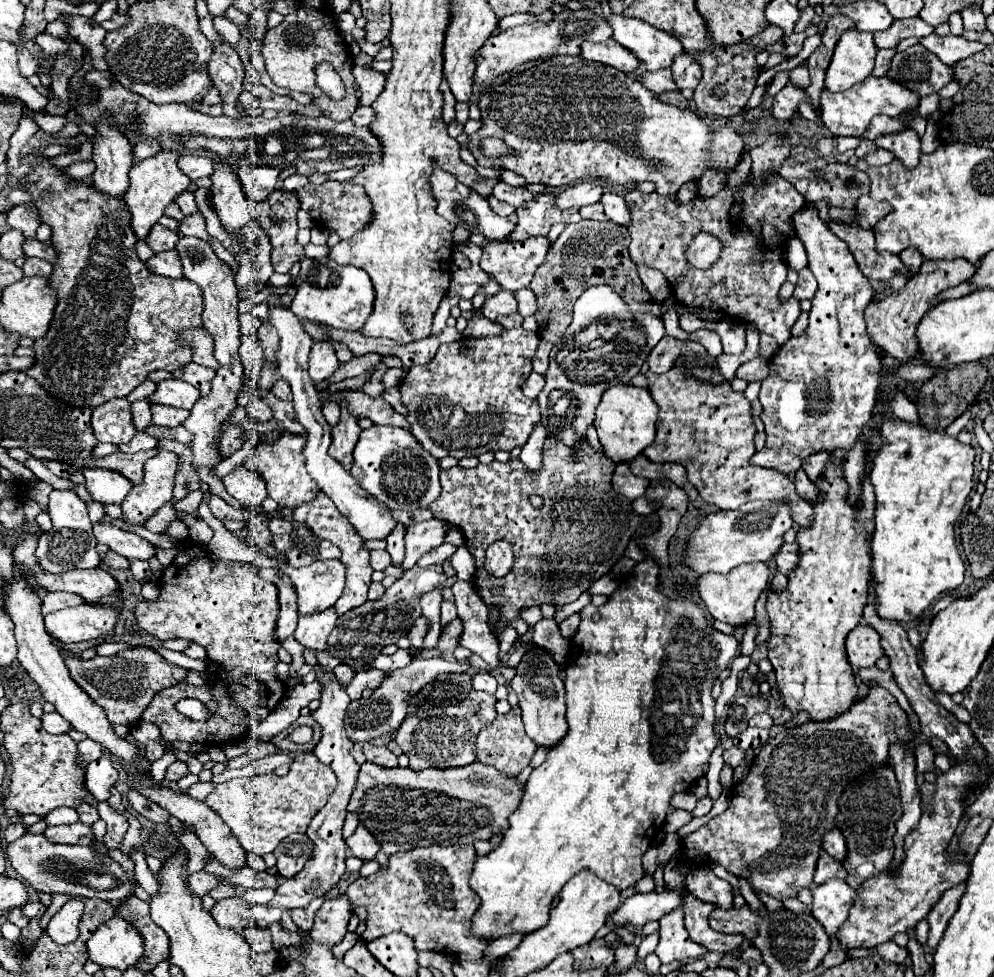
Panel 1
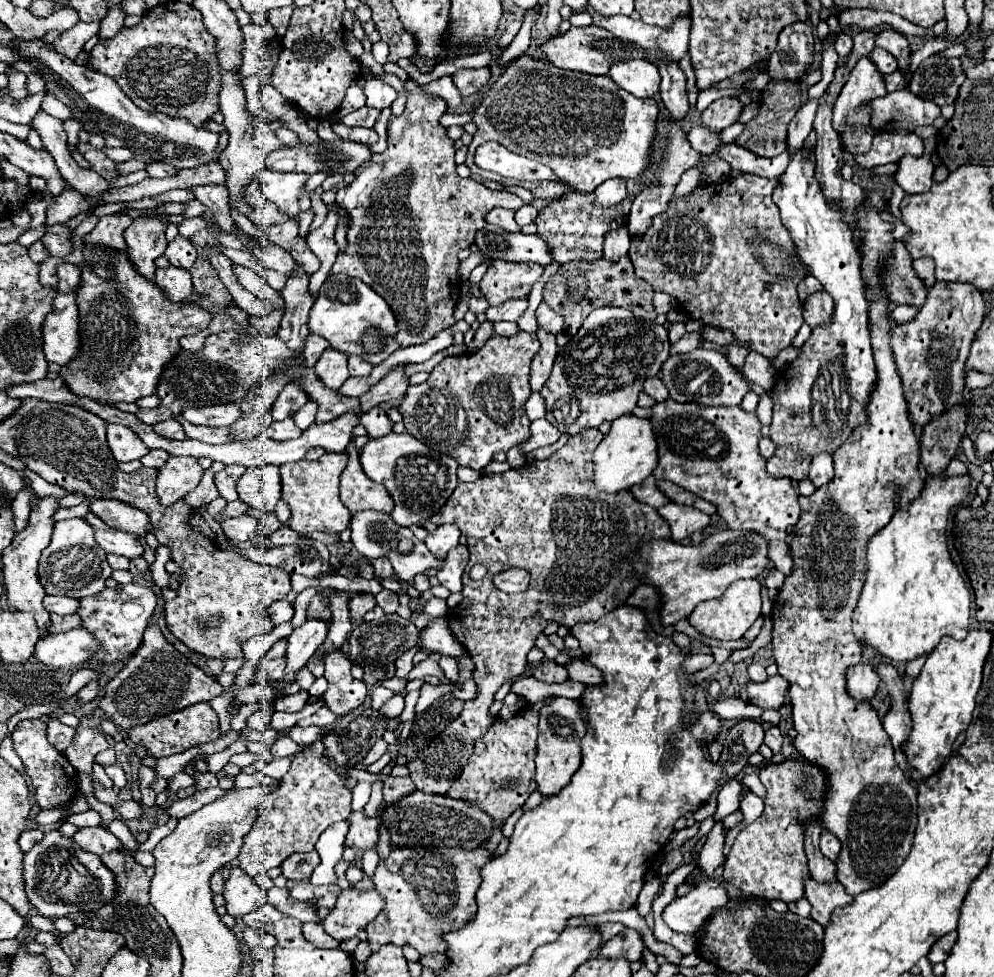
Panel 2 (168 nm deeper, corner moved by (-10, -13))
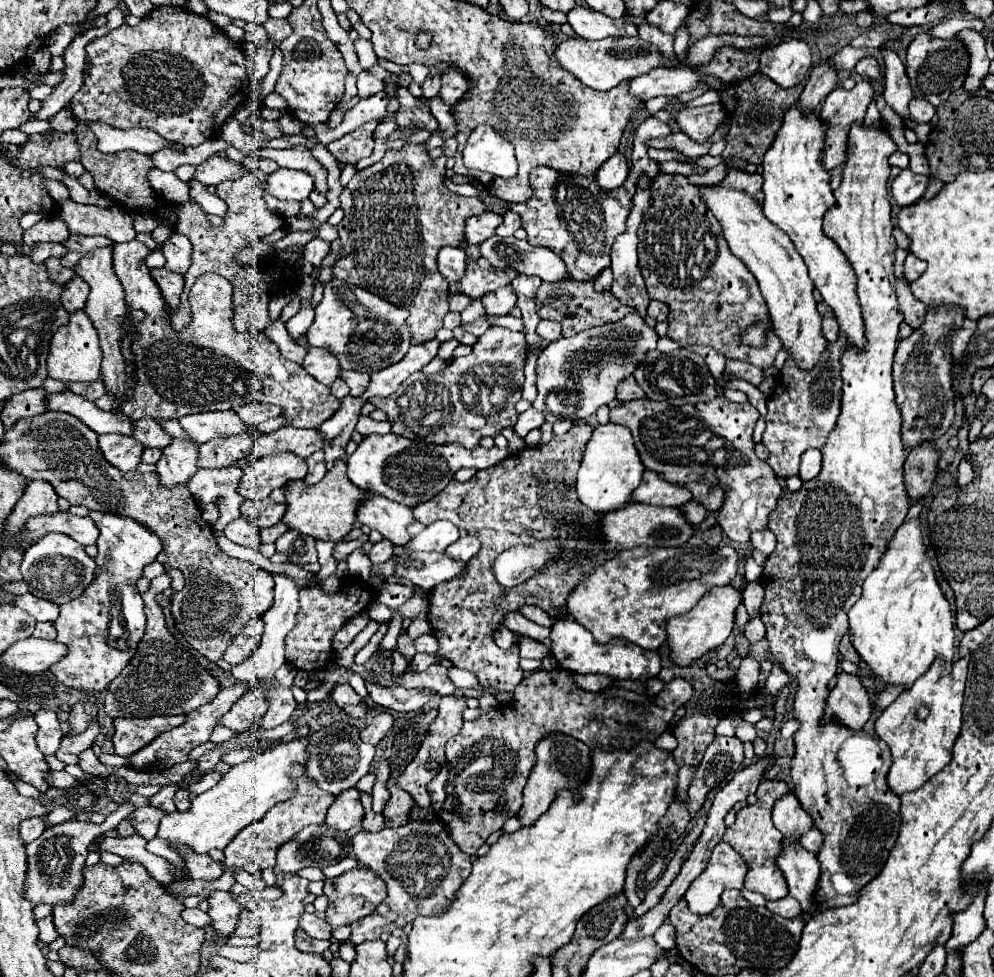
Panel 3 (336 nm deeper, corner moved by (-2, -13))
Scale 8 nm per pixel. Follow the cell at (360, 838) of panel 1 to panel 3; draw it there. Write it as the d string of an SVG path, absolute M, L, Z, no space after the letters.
M346 789L338 793L328 807L326 825L334 831L352 831L360 827L364 819L364 807L360 805L360 793L356 789Z

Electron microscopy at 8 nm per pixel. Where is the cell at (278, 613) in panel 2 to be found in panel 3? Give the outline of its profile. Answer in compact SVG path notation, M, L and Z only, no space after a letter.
M262 617L254 619L236 639L234 643L226 649L224 653L224 661L228 661L230 665L238 665L242 661L246 661L250 655L256 653L258 649L258 641L262 641Z

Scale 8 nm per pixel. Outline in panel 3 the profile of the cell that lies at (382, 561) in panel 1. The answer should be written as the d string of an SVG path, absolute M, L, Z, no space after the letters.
M382 539L382 541L374 543L374 547L372 547L372 551L370 551L368 557L370 557L372 563L384 563L384 561L388 561L392 557L392 543L388 539Z

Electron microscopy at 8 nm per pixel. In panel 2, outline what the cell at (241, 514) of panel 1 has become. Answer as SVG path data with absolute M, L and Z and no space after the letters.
M242 515L242 517L232 517L222 521L222 531L230 541L252 541L256 535L256 519L252 515Z

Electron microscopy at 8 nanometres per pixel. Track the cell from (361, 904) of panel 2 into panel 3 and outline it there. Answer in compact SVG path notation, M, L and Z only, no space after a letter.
M358 867L358 869L342 873L336 879L326 879L324 895L328 897L326 921L330 927L340 927L340 925L350 925L350 923L370 915L386 899L386 883L382 883L382 879L372 869Z

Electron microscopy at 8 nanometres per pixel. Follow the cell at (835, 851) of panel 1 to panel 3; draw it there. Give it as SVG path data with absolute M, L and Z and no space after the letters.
M812 827L812 829L802 837L802 845L804 845L806 849L814 851L814 853L818 853L818 851L820 851L822 841L824 841L824 835L822 835L816 827Z

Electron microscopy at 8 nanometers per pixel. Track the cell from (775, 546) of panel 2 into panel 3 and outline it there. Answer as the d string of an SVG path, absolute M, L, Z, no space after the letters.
M768 529L754 531L754 535L750 537L750 543L754 549L762 551L764 555L770 555L770 551L774 551L774 547L776 547L776 537Z

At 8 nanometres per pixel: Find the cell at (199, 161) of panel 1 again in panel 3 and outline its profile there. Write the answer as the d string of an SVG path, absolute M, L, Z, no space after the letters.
M212 155L208 157L204 163L200 163L196 167L196 175L194 179L200 181L202 185L210 187L210 185L218 185L222 181L228 181L228 179L238 179L246 173L248 169L240 163L234 163L230 159L224 159L224 157L218 157L218 155Z

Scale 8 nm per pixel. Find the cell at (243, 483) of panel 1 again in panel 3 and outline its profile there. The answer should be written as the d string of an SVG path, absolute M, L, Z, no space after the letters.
M292 453L260 457L248 469L244 469L238 493L244 499L266 499L274 489L284 487L290 481L304 479L306 473L306 459L294 457Z

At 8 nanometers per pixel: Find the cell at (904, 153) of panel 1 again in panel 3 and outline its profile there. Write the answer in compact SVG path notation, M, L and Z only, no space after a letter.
M904 169L894 181L892 181L892 195L900 207L908 207L918 203L924 197L926 185L928 185L926 175L916 175L910 169Z

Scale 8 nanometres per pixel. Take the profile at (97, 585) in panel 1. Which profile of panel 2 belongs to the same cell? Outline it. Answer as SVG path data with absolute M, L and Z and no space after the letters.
M46 595L44 597L44 607L50 613L58 613L58 615L70 615L78 611L80 601L74 597L66 597L66 595Z

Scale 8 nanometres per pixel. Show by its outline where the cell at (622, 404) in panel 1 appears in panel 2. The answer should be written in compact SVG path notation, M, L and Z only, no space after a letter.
M632 413L616 417L612 421L610 433L600 441L594 453L594 465L594 483L606 493L630 489L632 485L644 481L658 465L658 443L652 431L652 421L636 417Z

